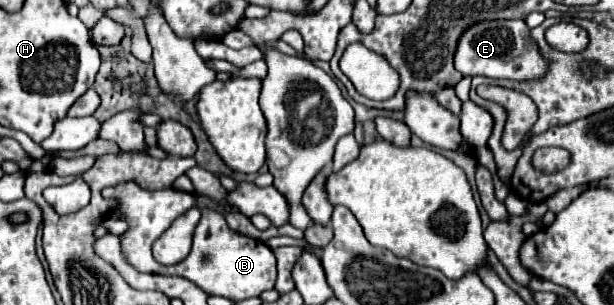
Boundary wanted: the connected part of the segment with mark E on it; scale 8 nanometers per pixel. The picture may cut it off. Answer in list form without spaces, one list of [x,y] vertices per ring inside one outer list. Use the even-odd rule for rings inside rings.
[[[479,20],[463,36],[459,36],[459,48],[455,50],[455,68],[463,76],[489,76],[489,78],[515,78],[535,80],[545,72],[545,60],[537,60],[535,46],[529,36],[529,28],[523,20]]]

